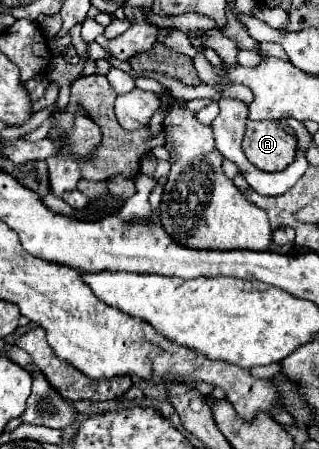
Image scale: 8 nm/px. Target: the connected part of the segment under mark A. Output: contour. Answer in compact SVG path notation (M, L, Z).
M248 120L244 152L254 166L266 172L284 170L288 164L294 162L296 138L288 134L278 122Z

